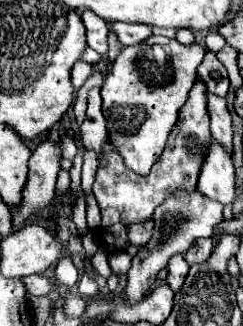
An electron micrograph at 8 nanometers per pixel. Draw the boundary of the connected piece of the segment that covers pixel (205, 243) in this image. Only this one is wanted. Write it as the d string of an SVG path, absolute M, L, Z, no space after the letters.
M201 238L199 242L195 242L195 246L185 254L185 262L189 264L189 266L193 266L193 264L201 264L201 262L205 262L209 256L211 256L211 252L213 252L213 240L211 238Z

